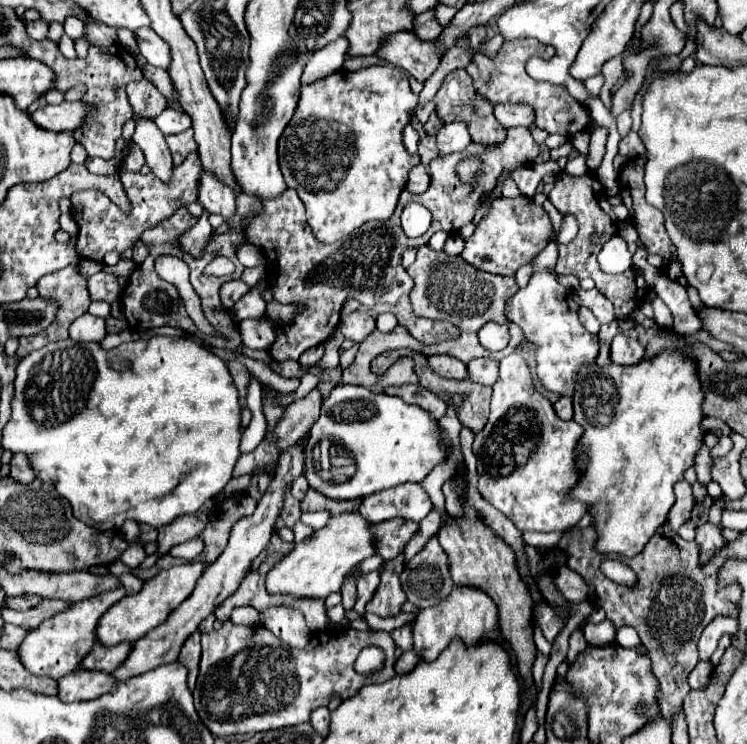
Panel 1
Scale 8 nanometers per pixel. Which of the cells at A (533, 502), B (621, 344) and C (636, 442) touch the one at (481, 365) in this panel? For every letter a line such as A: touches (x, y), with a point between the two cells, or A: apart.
A: touches (498, 374)
B: apart
C: apart

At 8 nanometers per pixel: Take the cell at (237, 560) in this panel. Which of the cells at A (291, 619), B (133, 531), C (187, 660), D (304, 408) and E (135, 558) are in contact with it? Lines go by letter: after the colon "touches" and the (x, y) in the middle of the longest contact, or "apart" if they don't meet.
A: apart
B: apart
C: touches (184, 643)
D: touches (288, 447)
E: apart

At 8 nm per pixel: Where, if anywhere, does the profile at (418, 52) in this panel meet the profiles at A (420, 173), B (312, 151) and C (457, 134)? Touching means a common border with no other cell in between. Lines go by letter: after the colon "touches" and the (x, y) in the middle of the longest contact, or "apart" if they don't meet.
A: apart
B: touches (396, 67)
C: apart

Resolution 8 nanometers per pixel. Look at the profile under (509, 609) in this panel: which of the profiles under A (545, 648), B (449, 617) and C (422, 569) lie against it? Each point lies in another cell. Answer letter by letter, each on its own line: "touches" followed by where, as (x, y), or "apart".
A: touches (532, 637)
B: touches (486, 595)
C: touches (447, 559)

